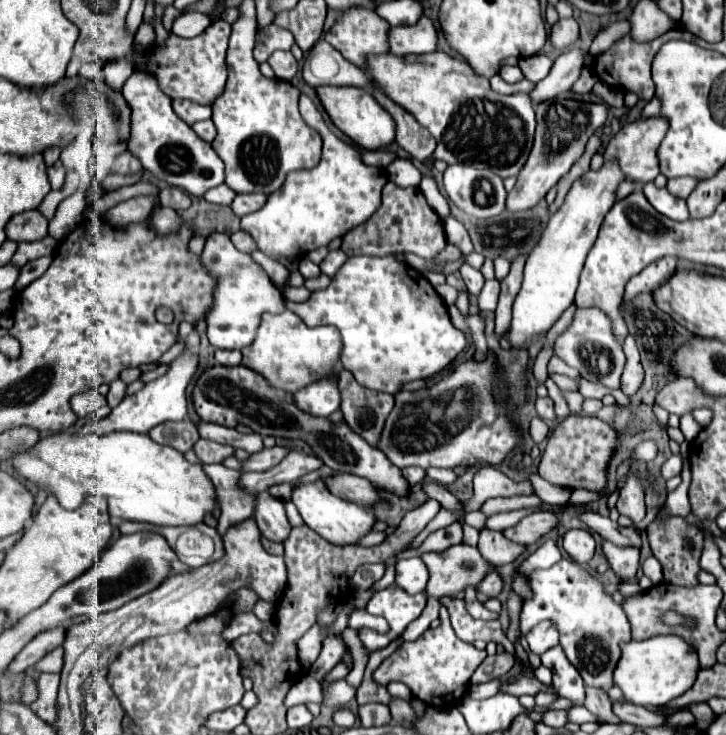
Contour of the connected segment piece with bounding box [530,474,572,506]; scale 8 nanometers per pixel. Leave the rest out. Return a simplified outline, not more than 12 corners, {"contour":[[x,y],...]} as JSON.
{"contour":[[530,476],[534,493],[546,504],[566,504],[570,488]]}

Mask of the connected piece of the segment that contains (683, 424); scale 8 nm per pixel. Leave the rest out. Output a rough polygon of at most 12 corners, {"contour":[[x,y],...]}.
{"contour":[[692,414],[680,418],[680,430],[686,442],[694,440],[700,432],[700,424]]}

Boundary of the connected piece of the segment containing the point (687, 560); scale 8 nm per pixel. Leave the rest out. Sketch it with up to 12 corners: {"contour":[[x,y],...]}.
{"contour":[[684,518],[648,526],[670,584],[696,584],[702,532]]}

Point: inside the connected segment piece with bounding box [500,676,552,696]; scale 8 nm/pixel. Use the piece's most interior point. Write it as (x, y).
(520, 686)

